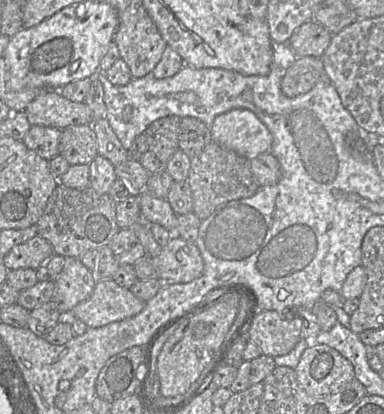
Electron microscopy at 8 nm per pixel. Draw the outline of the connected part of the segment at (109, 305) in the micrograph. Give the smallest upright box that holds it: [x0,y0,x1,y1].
[65,279,144,328]

